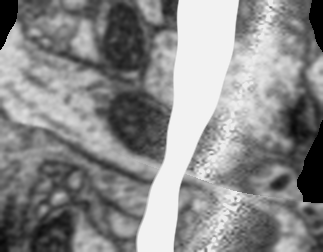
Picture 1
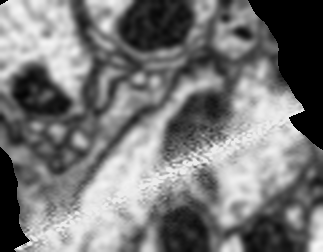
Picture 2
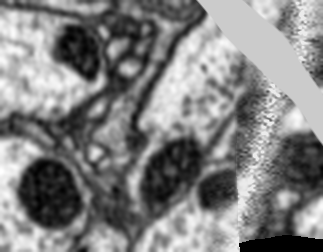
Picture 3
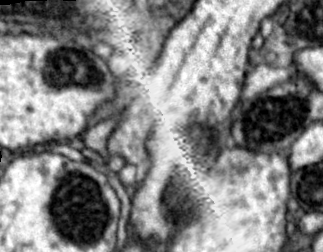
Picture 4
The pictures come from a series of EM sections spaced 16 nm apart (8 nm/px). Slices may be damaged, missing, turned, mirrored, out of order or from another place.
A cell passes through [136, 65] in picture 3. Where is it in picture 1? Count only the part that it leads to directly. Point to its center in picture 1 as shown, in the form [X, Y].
[74, 182]

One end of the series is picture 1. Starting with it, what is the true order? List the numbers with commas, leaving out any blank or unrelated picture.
1, 4, 2, 3

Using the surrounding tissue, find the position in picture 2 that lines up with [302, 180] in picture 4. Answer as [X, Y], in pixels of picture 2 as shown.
[254, 231]

